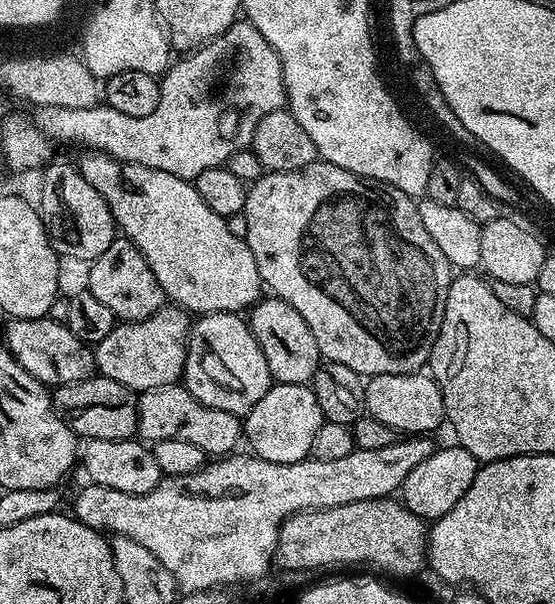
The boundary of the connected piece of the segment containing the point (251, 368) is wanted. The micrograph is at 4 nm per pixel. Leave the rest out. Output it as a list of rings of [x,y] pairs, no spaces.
[[[211,311],[191,324],[182,385],[198,397],[202,405],[210,405],[210,409],[226,409],[226,413],[243,417],[262,401],[262,397],[266,397],[273,382],[270,365],[266,365],[266,353],[262,353],[243,314]]]

